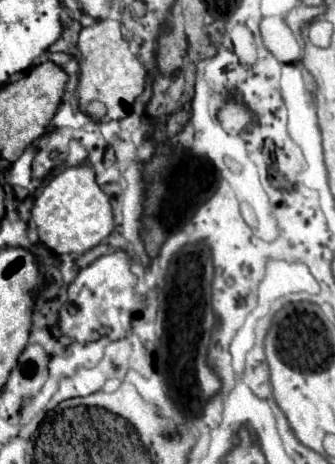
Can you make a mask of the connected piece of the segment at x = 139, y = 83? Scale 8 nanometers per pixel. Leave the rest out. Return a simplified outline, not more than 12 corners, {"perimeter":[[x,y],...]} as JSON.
{"perimeter":[[120,22],[82,28],[78,106],[100,100],[102,122],[126,116],[146,70]]}

